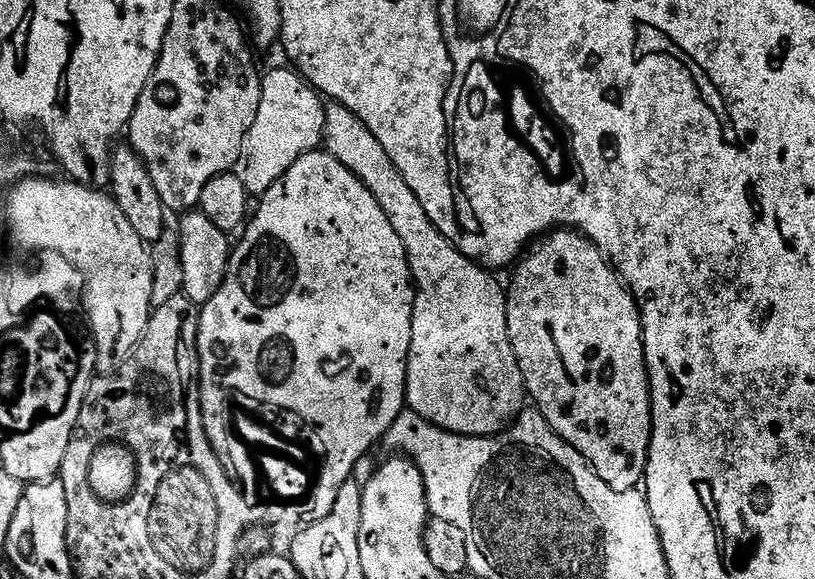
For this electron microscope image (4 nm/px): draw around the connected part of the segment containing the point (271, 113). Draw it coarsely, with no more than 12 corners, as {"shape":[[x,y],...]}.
{"shape":[[288,68],[263,73],[238,172],[266,195],[324,138],[325,101]]}

